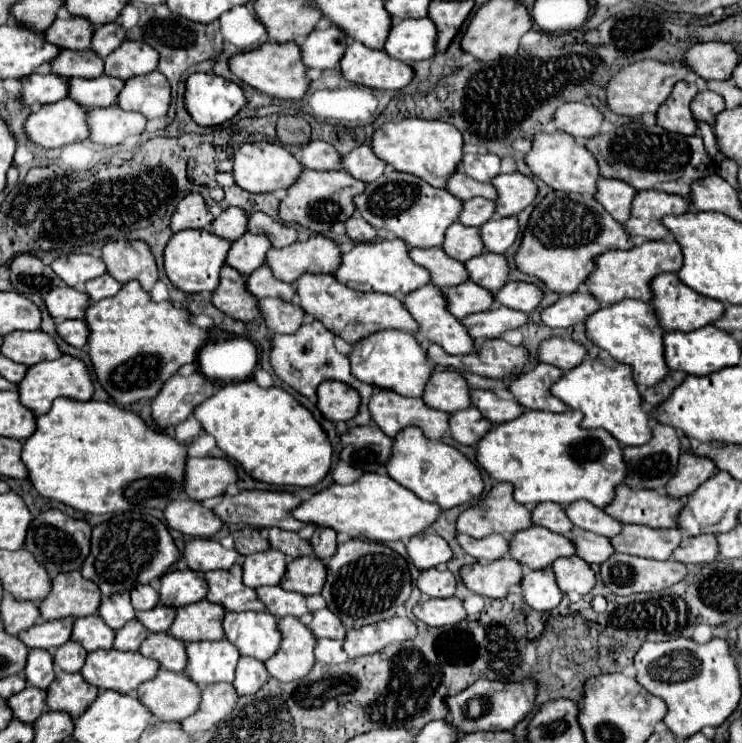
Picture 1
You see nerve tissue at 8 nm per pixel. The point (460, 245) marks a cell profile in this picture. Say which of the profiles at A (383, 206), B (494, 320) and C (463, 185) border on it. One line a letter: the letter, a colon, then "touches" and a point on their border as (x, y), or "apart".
A: touches (446, 230)
B: apart
C: apart

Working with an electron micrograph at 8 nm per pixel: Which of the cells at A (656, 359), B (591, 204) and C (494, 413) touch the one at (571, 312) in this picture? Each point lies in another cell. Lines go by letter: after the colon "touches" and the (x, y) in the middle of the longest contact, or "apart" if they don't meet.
A: touches (592, 313)
B: touches (572, 292)
C: apart

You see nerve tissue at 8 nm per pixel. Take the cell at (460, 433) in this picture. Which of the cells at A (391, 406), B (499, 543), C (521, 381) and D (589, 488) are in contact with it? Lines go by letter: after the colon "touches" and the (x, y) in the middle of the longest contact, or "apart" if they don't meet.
A: touches (448, 424)
B: apart
C: apart
D: touches (485, 435)

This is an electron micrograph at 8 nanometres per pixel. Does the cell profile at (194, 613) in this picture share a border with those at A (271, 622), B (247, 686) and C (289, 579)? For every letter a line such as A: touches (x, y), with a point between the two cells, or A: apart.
A: touches (222, 624)
B: apart
C: apart

